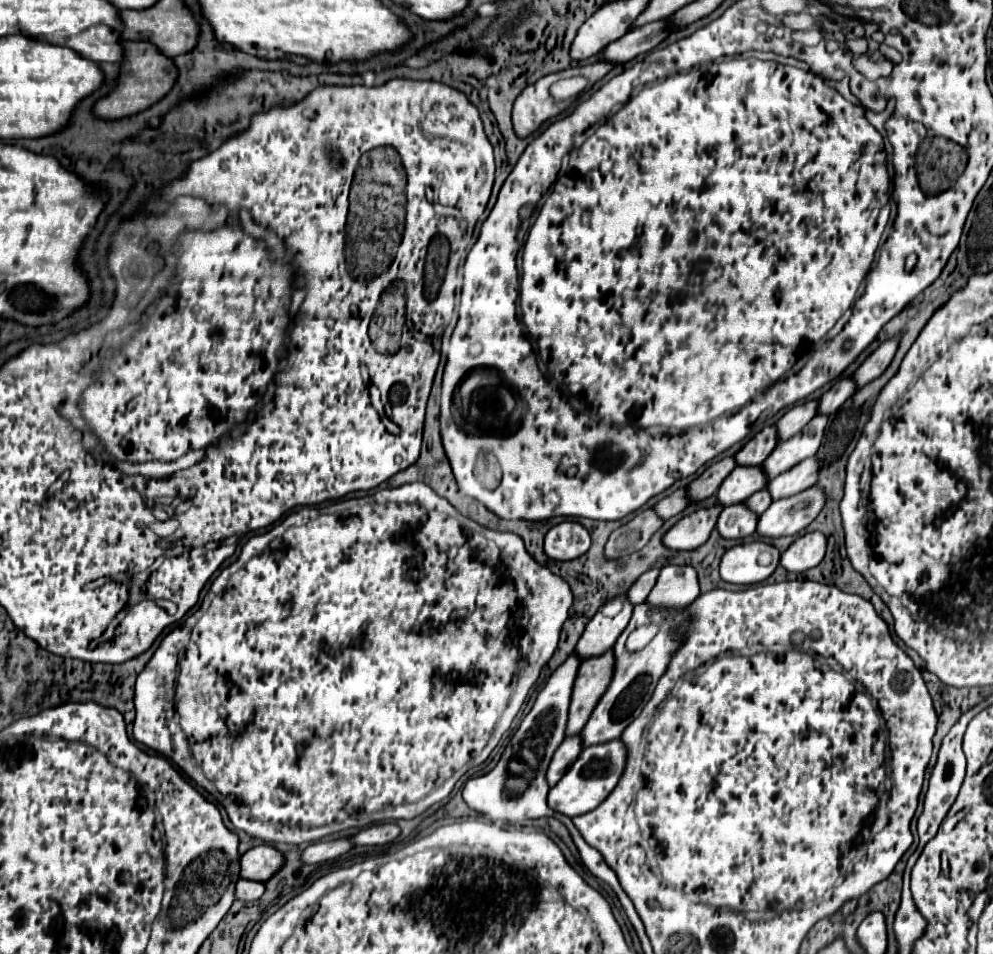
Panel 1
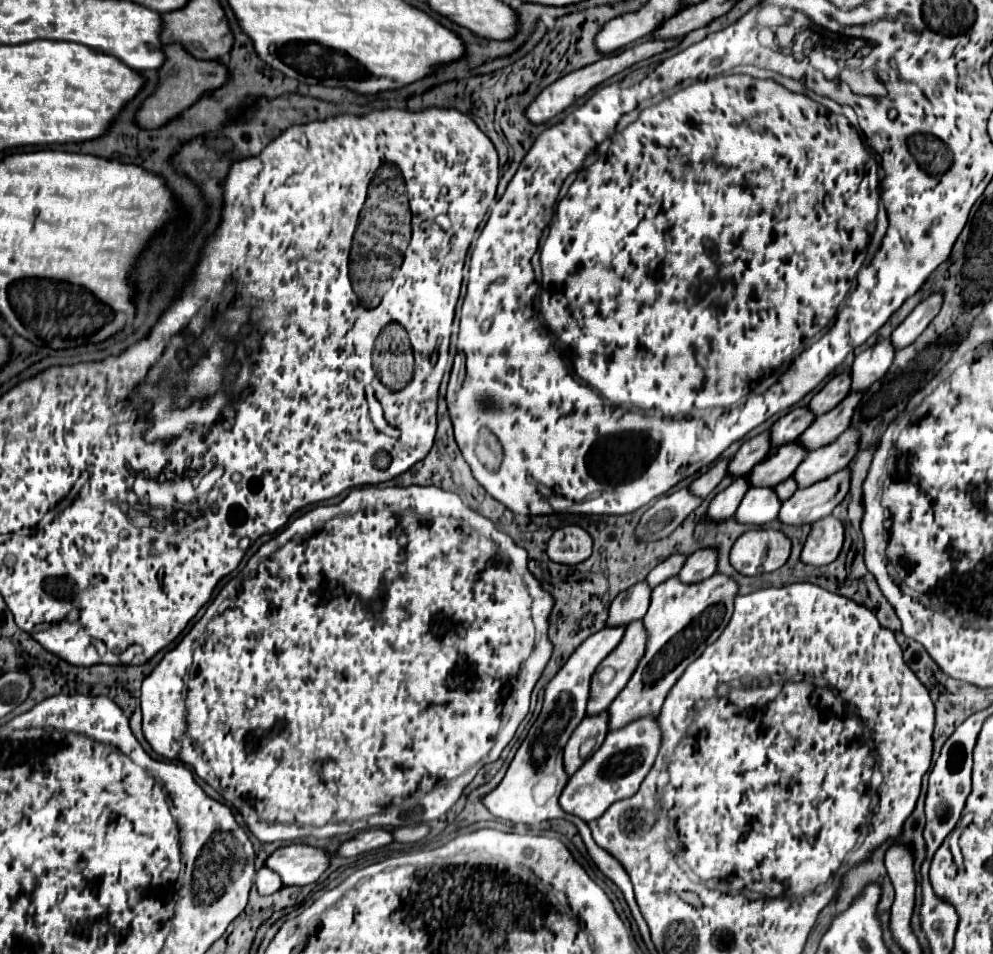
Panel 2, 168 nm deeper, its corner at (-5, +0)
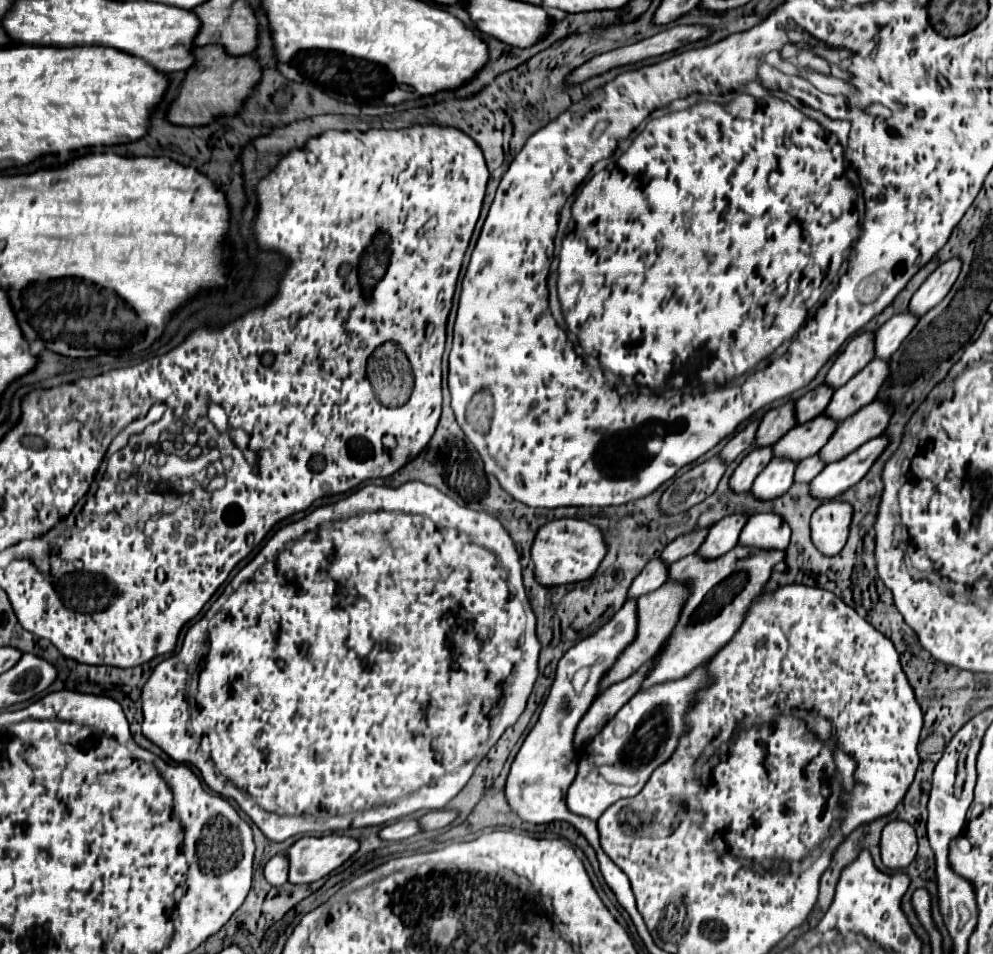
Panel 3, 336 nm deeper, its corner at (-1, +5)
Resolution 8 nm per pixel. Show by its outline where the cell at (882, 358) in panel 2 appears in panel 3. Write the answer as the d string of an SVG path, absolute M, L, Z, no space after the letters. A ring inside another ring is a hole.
M902 312L892 316L884 326L880 326L874 334L874 358L890 360L890 356L900 348L902 340L914 328L914 322L918 322L916 316L912 316L910 312Z

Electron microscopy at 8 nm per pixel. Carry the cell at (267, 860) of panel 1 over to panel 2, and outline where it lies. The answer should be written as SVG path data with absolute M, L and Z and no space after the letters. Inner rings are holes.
M288 845L274 851L266 867L276 871L282 877L284 885L310 885L316 883L322 873L330 867L330 855L326 849L312 845Z

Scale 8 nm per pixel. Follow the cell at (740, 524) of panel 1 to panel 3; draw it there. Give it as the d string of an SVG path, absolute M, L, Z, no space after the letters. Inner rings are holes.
M770 462L754 480L750 492L754 498L766 502L780 498L782 494L788 492L792 486L792 476L794 476L794 466L790 462Z

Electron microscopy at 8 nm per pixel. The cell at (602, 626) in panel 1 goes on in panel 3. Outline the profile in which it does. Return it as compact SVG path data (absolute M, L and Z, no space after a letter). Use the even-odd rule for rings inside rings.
M660 558L652 560L632 582L632 586L628 588L628 596L626 600L636 600L640 596L646 596L654 590L658 590L664 582L666 582L666 570L668 566L664 562L660 562Z

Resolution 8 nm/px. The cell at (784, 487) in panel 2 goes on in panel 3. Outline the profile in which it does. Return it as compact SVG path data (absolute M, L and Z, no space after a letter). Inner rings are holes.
M810 456L810 458L804 458L802 462L796 464L796 472L794 472L794 482L800 482L800 484L808 484L820 470L822 470L822 462L818 462L818 456Z

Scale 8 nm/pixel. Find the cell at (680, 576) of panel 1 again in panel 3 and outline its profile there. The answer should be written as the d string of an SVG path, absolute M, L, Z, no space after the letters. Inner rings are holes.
M730 516L730 518L724 518L722 522L714 524L696 554L702 560L716 560L722 554L730 552L736 546L738 534L744 524L746 524L746 516Z

